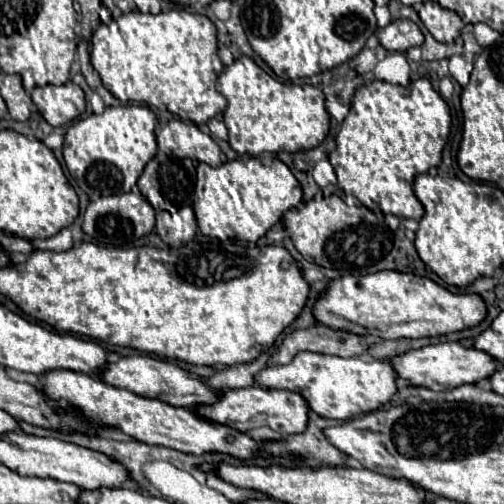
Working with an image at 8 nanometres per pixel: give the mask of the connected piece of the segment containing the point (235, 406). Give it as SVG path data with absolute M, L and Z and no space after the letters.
M250 386L242 390L224 390L222 398L216 404L200 406L198 414L212 422L238 428L242 432L268 426L280 436L292 436L292 434L302 434L306 430L310 408L306 408L306 400L302 400L298 392L266 392L266 388Z

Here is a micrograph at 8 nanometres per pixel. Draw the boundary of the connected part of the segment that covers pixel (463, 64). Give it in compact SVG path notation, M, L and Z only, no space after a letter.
M452 56L448 62L450 62L450 68L448 68L450 76L454 76L460 86L466 86L468 78L472 74L472 64L466 62L462 56Z

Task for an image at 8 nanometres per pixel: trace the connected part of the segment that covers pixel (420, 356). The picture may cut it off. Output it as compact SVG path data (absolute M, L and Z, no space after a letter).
M442 342L434 346L424 346L420 350L410 350L404 356L392 360L398 376L410 380L414 386L424 386L430 390L450 390L462 384L474 384L486 380L494 368L502 368L500 360L486 356L486 352L478 352L474 346L464 346L460 342Z

